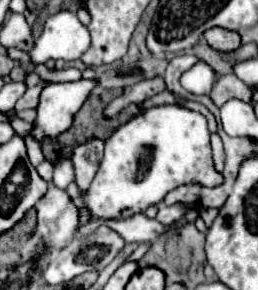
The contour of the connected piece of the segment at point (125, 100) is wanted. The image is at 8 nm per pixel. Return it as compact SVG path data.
M154 77L154 79L144 79L136 85L130 85L124 89L124 93L116 99L112 99L106 109L104 109L104 117L116 117L122 109L126 109L130 103L144 103L146 99L158 95L164 91L164 79L162 77Z

